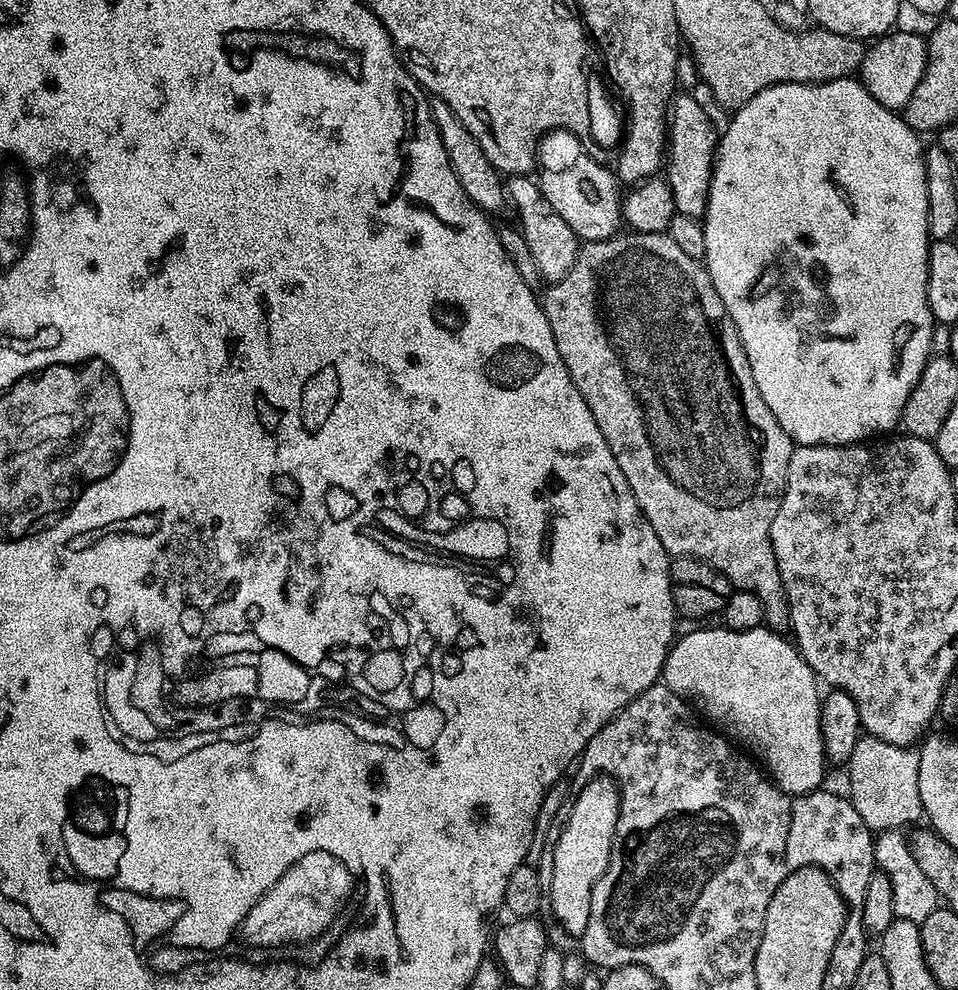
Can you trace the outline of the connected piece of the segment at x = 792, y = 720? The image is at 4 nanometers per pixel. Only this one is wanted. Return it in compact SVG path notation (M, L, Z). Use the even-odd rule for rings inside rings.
M704 626L693 627L696 628L693 632L688 632L685 636L683 633L673 643L664 663L662 683L697 709L700 707L709 720L705 721L709 725L718 726L729 741L735 742L744 750L753 748L757 756L755 759L776 787L792 796L805 796L807 792L817 791L823 785L820 783L824 780L824 764L826 765L820 733L822 688L816 673L800 655L800 649L791 639L767 626L741 632L723 626L700 627Z

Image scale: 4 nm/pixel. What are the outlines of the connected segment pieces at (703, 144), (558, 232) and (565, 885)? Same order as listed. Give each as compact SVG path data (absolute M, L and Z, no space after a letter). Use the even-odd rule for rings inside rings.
M677 95L670 104L666 179L674 194L674 206L677 212L700 218L708 208L712 166L716 162L718 128L712 125L707 110L694 97L679 96Z
M531 175L507 177L506 196L511 207L513 204L520 215L518 227L530 246L530 254L534 254L534 262L538 262L540 275L548 282L560 280L570 270L570 266L574 266L576 255L580 253L581 241L574 230L570 230L570 226L562 222L562 214L558 214L554 206L546 202L540 192L539 183Z
M598 774L584 782L577 798L567 809L563 828L553 841L550 850L552 870L548 877L548 906L561 926L579 938L589 924L590 902L598 878L605 873L612 853L613 838L616 836L620 819L620 793L611 776Z

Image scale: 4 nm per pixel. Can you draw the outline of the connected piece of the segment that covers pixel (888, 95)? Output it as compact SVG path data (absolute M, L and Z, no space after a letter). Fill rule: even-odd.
M893 30L887 36L879 37L865 51L864 60L858 69L858 79L864 85L864 89L879 104L893 110L902 110L906 106L914 90L918 90L918 82L928 65L928 46L925 37L919 36L916 32L900 31Z

